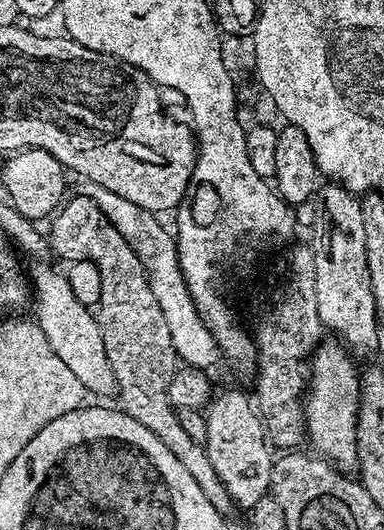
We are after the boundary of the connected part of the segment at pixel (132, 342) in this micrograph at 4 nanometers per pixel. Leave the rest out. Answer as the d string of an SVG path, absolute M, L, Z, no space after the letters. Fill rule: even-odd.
M87 195L80 197L71 197L61 204L58 212L55 214L52 223L52 231L47 234L47 243L60 257L65 257L65 262L90 261L98 267L98 273L102 275L102 295L98 312L96 313L96 322L100 325L102 331L102 343L106 343L106 357L110 359L110 365L116 376L116 391L118 394L119 408L125 413L129 413L146 431L158 435L162 443L166 443L166 448L172 452L174 459L194 475L194 483L202 487L202 495L210 499L210 503L220 513L231 514L234 509L232 494L218 477L218 471L214 469L214 463L210 463L208 450L203 444L190 435L186 435L186 430L182 428L180 414L175 405L170 403L170 379L174 379L178 368L178 358L174 351L174 339L170 339L170 327L166 327L166 315L162 315L162 307L158 307L158 299L154 299L154 291L150 291L148 282L148 272L144 269L144 264L134 255L130 243L122 239L118 227L110 223L108 216L100 210L98 205Z

